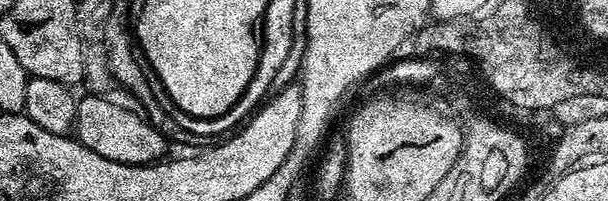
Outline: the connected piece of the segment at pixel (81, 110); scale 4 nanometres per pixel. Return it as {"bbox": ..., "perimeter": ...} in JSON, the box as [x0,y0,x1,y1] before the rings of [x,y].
{"bbox":[74,93,166,165],"perimeter":[[[88,93],[85,96],[85,99],[81,98],[76,105],[74,135],[82,145],[86,145],[86,149],[94,149],[98,157],[130,165],[147,165],[165,158],[166,136],[154,124],[149,123],[143,114],[119,107],[110,101],[111,98],[102,95]]]}

